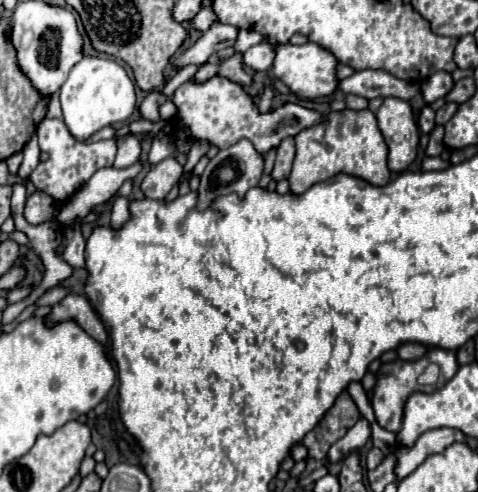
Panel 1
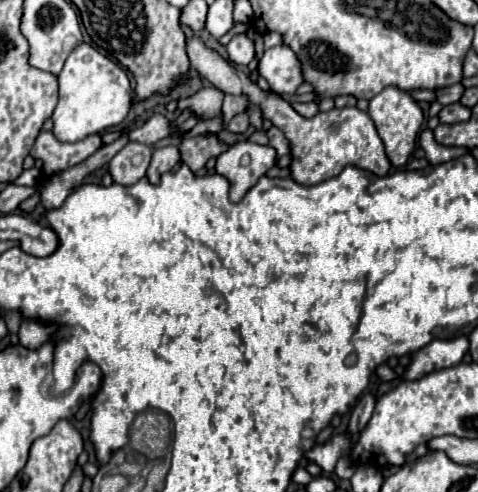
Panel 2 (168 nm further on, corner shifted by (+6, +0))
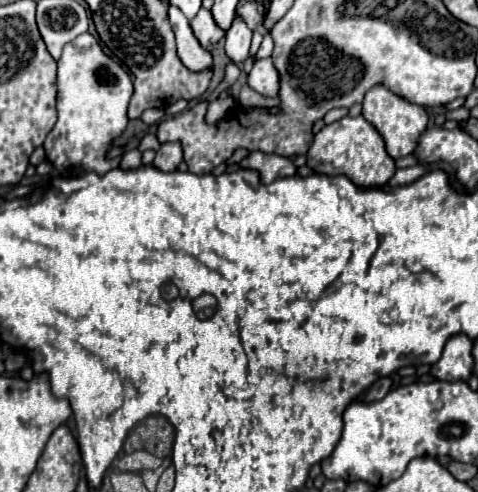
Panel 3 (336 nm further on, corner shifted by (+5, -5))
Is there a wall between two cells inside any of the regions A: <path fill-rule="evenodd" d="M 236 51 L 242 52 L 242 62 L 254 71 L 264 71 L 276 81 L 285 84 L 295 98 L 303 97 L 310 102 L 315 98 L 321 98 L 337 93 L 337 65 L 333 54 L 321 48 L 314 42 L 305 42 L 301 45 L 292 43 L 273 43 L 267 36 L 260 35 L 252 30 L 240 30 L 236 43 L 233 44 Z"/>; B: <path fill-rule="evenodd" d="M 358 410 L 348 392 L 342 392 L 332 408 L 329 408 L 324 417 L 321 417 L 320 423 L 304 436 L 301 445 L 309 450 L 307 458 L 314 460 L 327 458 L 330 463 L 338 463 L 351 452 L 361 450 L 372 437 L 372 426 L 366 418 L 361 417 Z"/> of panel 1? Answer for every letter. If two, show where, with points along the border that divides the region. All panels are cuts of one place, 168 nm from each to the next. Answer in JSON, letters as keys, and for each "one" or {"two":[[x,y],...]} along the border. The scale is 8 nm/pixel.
{"A":{"two":[[242,53],[255,42],[265,42],[274,52],[270,72]]},"B":{"two":[[361,417],[327,450],[326,457]]}}

